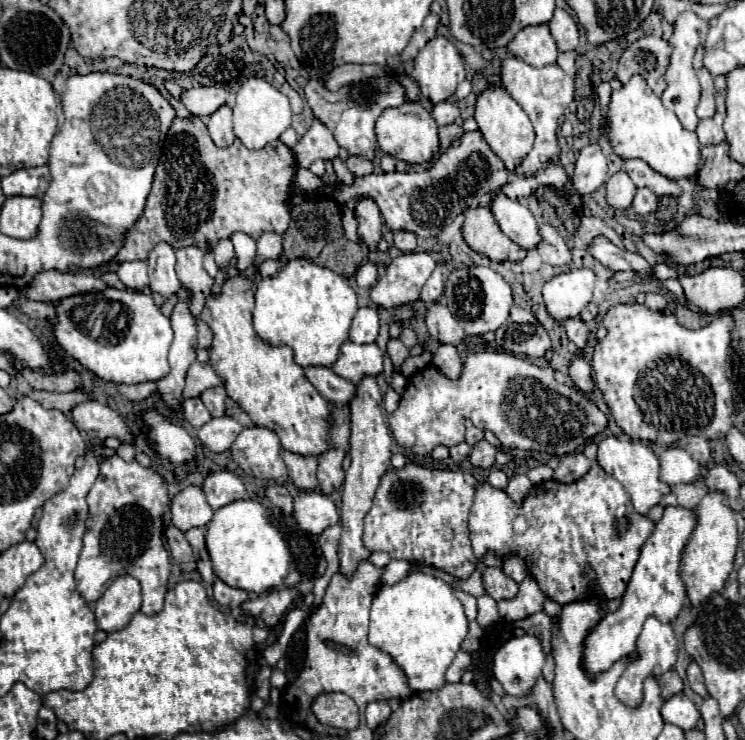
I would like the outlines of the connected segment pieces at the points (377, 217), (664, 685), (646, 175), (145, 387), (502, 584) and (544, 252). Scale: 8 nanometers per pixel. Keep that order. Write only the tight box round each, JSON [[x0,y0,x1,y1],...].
[[354,197,382,249],[658,669,682,699],[626,159,680,197],[118,381,156,401],[482,567,518,599],[538,225,570,265]]

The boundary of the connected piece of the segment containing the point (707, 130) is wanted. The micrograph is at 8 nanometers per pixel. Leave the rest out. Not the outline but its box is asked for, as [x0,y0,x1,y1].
[696,75,726,145]

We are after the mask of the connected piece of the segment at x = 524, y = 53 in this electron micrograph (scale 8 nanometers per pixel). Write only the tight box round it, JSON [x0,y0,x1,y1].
[508,25,558,67]

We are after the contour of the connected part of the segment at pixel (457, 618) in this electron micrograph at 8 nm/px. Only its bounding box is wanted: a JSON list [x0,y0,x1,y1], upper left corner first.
[368,571,468,691]

